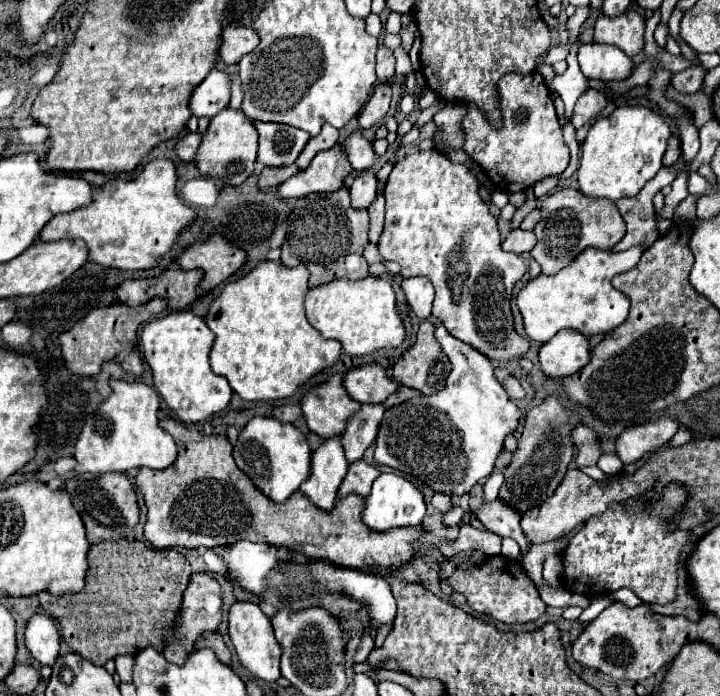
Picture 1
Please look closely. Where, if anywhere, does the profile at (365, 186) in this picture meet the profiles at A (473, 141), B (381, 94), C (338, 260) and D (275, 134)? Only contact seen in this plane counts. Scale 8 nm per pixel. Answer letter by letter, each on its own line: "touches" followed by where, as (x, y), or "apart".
A: apart
B: apart
C: touches (350, 203)
D: apart

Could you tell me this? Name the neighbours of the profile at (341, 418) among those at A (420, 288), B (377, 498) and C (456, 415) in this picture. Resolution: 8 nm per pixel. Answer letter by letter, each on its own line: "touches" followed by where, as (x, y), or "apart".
A: apart
B: apart
C: apart

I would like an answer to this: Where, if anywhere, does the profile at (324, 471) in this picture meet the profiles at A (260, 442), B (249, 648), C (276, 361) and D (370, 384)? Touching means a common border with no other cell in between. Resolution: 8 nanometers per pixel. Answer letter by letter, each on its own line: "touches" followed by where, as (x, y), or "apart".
A: touches (310, 471)
B: apart
C: apart
D: apart

